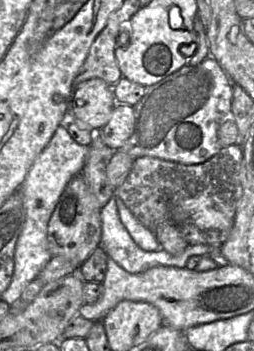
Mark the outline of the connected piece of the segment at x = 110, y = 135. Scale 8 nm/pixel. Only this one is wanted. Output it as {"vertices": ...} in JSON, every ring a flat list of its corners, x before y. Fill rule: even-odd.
{"vertices":[[116,103,109,121,98,131,97,138,107,147,118,150,134,131,134,108,125,103]]}

